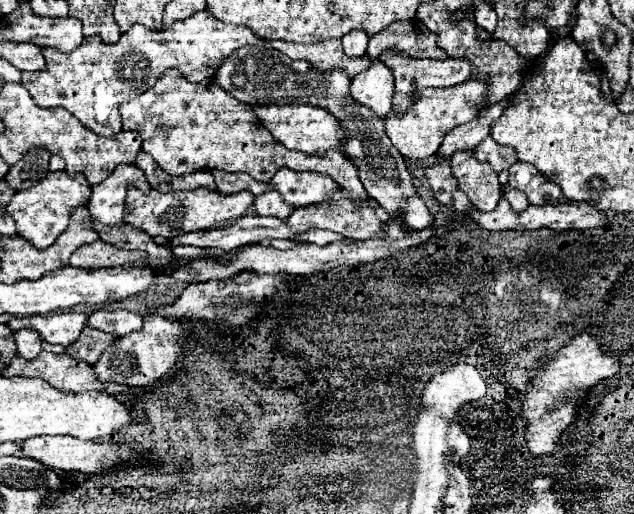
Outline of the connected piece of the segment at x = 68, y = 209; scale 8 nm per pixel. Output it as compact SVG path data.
M48 172L48 176L34 186L34 190L20 190L12 196L12 202L8 204L8 214L16 222L16 232L32 242L36 248L48 248L54 244L54 240L66 230L70 222L70 214L76 206L86 204L92 190L88 188L88 182L82 174L70 176L68 172Z

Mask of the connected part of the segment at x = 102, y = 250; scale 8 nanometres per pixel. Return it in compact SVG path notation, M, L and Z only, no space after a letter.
M96 240L92 244L84 244L80 246L74 254L72 254L72 266L74 268L88 268L88 270L96 270L96 268L114 268L114 266L130 266L130 264L138 264L140 260L146 260L148 254L140 250L122 250L116 248L114 244L108 244L104 240Z

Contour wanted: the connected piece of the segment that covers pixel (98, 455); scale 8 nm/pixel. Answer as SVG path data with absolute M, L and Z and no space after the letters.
M38 436L38 438L32 438L32 440L24 440L22 442L22 456L32 458L32 460L40 460L42 464L46 464L48 468L54 468L54 470L80 472L80 474L86 474L86 476L100 474L108 468L114 468L124 458L126 460L140 458L140 454L134 454L128 444L94 442L94 440L86 442L86 440L80 440L80 438L72 438L72 436Z

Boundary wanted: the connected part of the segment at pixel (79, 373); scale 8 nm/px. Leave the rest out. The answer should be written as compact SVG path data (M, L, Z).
M40 352L36 358L32 360L26 360L22 356L14 356L12 362L8 364L8 368L2 372L2 376L8 376L8 378L14 378L14 376L26 376L26 378L42 378L46 380L52 388L56 390L62 390L62 392L74 392L74 394L80 394L80 392L88 392L88 390L104 390L112 396L116 394L122 394L122 392L128 392L130 388L124 386L124 384L114 384L114 382L106 382L106 384L100 384L90 368L90 364L86 364L84 360L76 360L68 354L50 354L50 352Z

